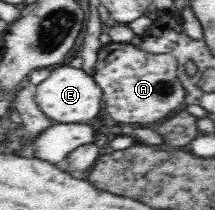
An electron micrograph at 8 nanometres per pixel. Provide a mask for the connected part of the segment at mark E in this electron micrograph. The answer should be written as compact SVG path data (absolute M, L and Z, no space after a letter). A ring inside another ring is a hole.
M70 65L55 66L48 78L31 88L39 108L57 123L89 123L89 120L99 116L104 106L103 91L93 75Z

